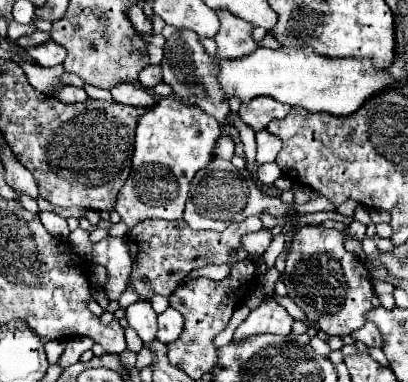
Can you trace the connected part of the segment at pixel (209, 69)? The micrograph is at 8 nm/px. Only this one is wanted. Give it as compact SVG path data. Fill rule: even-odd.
M178 28L164 46L164 58L162 58L162 76L164 82L172 86L174 94L182 100L192 100L192 104L196 104L198 108L202 108L206 114L214 116L218 120L218 124L222 126L230 126L230 104L228 104L228 96L222 90L220 82L218 82L218 64L208 56L208 52L204 50L204 46L200 44L200 36L194 34L192 30L186 28Z

